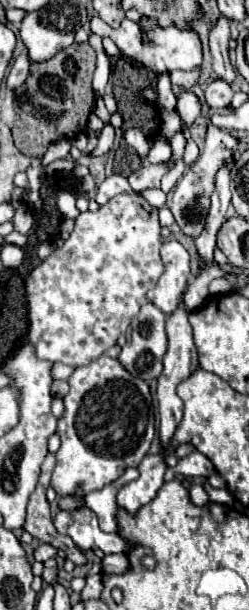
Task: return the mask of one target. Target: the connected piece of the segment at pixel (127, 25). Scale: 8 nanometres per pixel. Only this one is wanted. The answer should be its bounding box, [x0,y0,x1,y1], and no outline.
[91,16,203,74]

